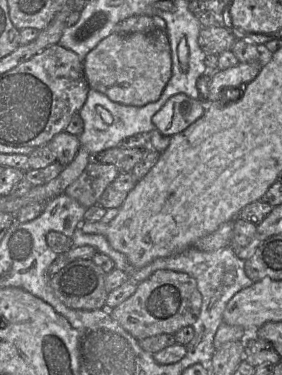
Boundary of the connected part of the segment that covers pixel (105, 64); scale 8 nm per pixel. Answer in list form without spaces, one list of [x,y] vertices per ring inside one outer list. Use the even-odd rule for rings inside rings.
[[[166,31],[111,33],[92,49],[83,61],[91,89],[122,105],[141,107],[156,102],[172,76],[172,58]]]

